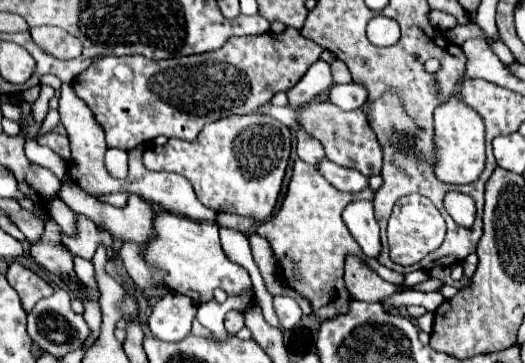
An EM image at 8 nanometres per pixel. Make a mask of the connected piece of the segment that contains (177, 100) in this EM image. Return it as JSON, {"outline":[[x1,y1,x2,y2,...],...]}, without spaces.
{"outline":[[287,28,283,34,265,32,263,36,229,38,229,42,225,42,219,50,195,56,179,56,169,60,149,60,145,56,105,56,83,70,71,86,105,130,107,146,133,150,161,134,167,138,195,140,205,124,233,114,253,114,279,90,291,90,295,82,303,78,307,68,319,60,321,52,323,48,319,44,303,38,295,28]]}

